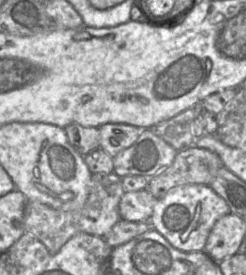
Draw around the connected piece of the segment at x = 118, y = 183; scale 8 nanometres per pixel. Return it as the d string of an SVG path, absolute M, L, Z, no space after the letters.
M115 172L92 173L88 198L78 210L59 210L38 201L27 200L23 217L24 231L38 238L52 254L58 253L62 246L78 233L104 237L122 219L119 205L124 193L122 178Z

